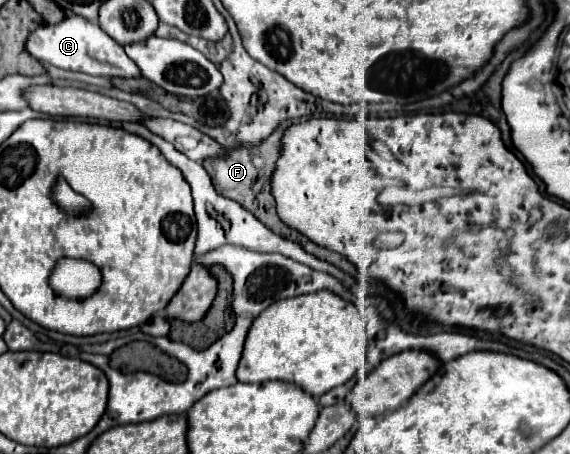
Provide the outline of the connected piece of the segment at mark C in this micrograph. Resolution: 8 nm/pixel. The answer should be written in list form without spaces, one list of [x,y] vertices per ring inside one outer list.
[[[82,16],[64,18],[58,24],[36,28],[34,32],[30,32],[26,40],[26,50],[40,62],[48,62],[62,70],[74,70],[92,76],[124,76],[124,78],[140,76],[140,70],[136,70],[136,64],[126,56],[124,48],[118,42],[112,42],[112,38],[104,30],[100,30],[98,24]]]

